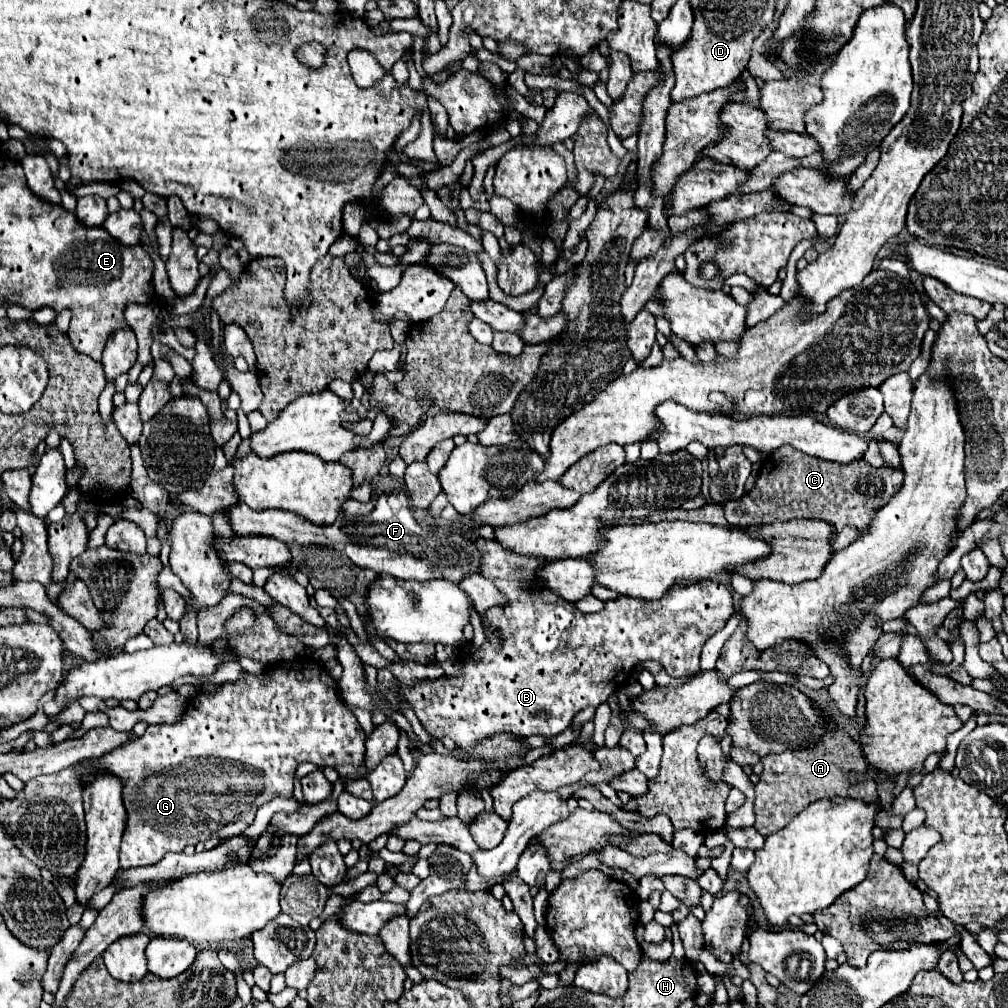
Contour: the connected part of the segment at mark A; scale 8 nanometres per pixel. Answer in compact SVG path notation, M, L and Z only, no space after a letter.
M834 728L828 732L822 740L818 740L816 748L802 748L802 750L786 750L782 754L772 754L764 762L764 772L760 776L760 782L756 784L756 800L754 800L754 812L756 812L756 824L754 828L762 836L770 836L784 828L802 808L808 804L822 800L822 798L834 798L834 796L850 796L860 798L864 802L878 800L874 782L866 780L856 786L850 786L846 782L848 772L866 772L868 762L862 756L860 746L854 742L854 738L840 728Z

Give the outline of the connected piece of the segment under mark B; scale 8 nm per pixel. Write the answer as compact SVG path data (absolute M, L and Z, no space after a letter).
M482 538L476 542L476 546L484 556L480 574L492 580L506 596L510 596L510 606L490 608L484 614L486 620L482 620L486 630L490 628L498 634L498 646L494 646L488 636L482 646L464 644L460 652L464 668L458 676L444 676L450 682L420 680L410 686L398 684L392 688L380 682L376 684L376 690L388 702L390 710L402 712L402 704L408 704L428 734L438 740L448 736L462 750L472 750L480 740L492 738L502 732L516 738L558 736L572 724L572 718L580 710L606 702L608 696L616 692L628 676L632 676L632 670L640 660L660 662L664 670L674 678L694 676L700 672L698 662L702 646L712 634L722 630L728 618L734 614L730 590L716 580L686 584L686 588L670 588L670 592L662 596L662 600L638 600L630 596L618 596L616 600L610 600L610 610L582 614L572 602L558 598L550 590L528 592L520 586L522 582L534 582L536 572L546 564L544 560L518 556L504 550L500 544L494 544L494 540Z

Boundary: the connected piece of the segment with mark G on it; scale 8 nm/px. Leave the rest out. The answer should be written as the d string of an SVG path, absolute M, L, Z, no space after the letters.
M296 660L290 664L278 664L274 668L268 668L262 676L244 674L238 682L224 684L222 690L216 692L214 696L200 692L196 698L190 700L184 716L176 724L148 726L144 736L122 744L122 748L114 748L114 752L108 752L106 756L102 756L98 760L90 760L86 766L80 768L78 778L82 778L82 786L88 786L102 772L108 772L108 774L122 780L122 800L124 800L128 820L126 820L126 832L122 836L122 846L120 846L120 868L140 868L140 866L156 864L158 860L162 860L162 856L166 852L182 852L184 846L188 846L188 844L196 846L198 842L206 842L208 838L232 838L232 836L244 832L254 822L258 806L262 806L264 802L268 802L276 796L292 798L294 772L296 772L298 764L312 762L316 766L332 766L332 768L338 764L360 766L360 764L364 764L364 742L366 742L366 734L360 728L358 720L354 718L350 708L346 704L342 704L342 700L338 700L338 696L336 696L334 678L326 670L316 666L312 660L306 660L306 662Z

